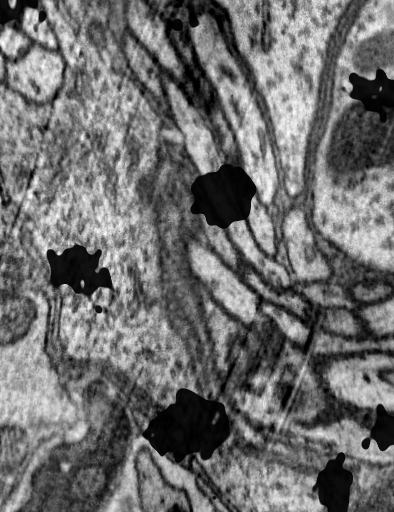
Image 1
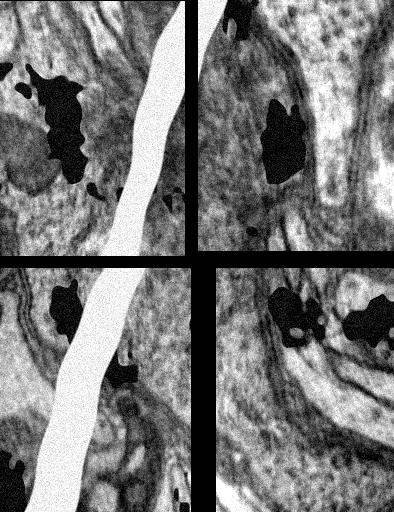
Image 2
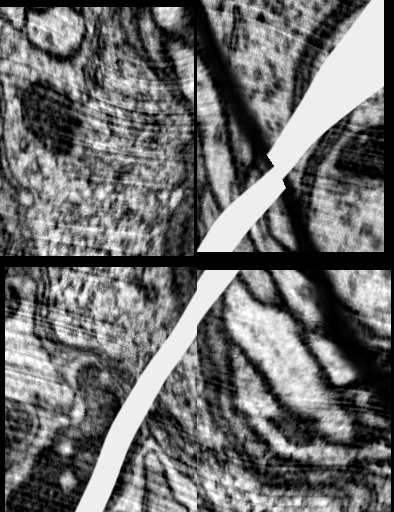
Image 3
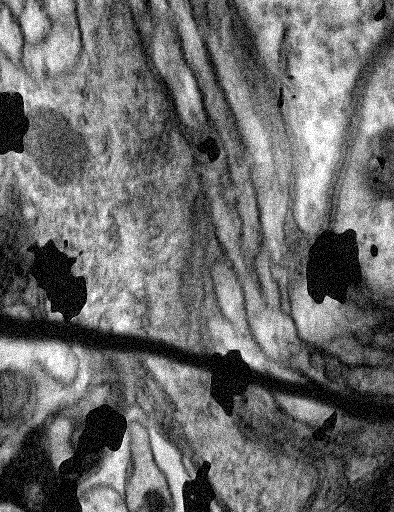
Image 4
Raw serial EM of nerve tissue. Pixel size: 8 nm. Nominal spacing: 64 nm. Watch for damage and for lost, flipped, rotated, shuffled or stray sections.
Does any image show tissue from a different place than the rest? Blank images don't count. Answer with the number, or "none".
none

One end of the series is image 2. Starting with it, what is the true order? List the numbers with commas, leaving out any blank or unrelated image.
2, 4, 3, 1

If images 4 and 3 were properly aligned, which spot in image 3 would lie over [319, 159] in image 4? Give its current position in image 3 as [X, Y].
[273, 132]

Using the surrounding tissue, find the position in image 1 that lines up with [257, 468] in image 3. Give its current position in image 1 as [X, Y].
[248, 435]

